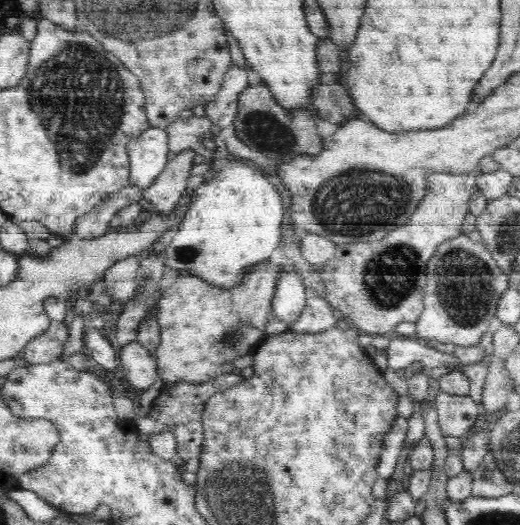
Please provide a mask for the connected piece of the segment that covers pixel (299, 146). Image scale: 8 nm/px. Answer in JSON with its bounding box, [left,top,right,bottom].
[233,84,323,163]

